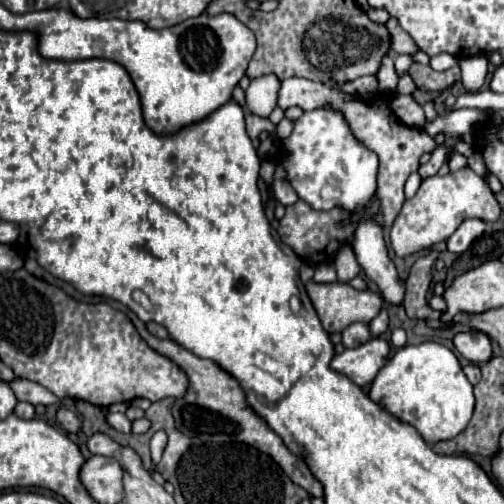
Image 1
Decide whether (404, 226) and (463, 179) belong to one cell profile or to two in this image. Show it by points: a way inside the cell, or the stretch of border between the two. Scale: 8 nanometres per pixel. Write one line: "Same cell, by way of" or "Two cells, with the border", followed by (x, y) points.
Same cell, by way of (418, 238), (463, 196)

